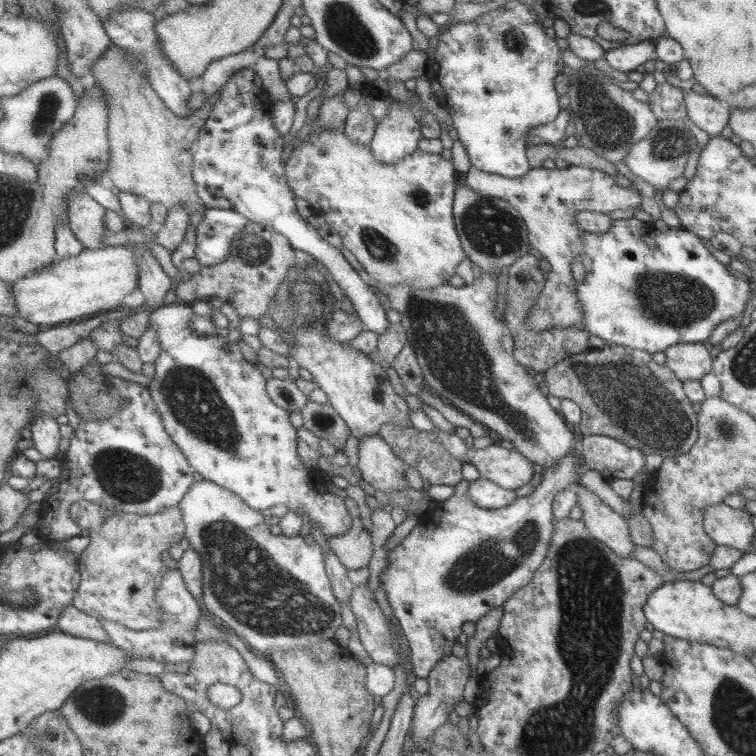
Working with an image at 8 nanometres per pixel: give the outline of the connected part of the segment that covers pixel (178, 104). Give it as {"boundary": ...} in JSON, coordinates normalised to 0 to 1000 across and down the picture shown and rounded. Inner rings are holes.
{"boundary":[[[172,11],[151,16],[138,30],[148,56],[163,62],[169,69],[181,73],[187,82],[196,90],[198,108],[201,115],[210,123],[210,127],[220,135],[222,142],[233,149],[234,153],[251,153],[251,132],[254,131],[255,111],[247,106],[228,86],[228,82],[217,73],[209,58],[209,45],[204,34],[209,28],[206,20],[188,11]]]}

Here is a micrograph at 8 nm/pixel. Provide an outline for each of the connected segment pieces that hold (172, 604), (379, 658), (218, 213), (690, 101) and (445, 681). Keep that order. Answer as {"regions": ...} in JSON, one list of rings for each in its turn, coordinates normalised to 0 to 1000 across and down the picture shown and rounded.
{"regions":[[[[238,751],[222,754],[217,762],[212,778],[209,778],[206,792],[214,802],[214,827],[197,835],[180,835],[168,831],[164,825],[136,819],[136,831],[142,833],[148,851],[165,858],[176,870],[200,872],[217,878],[235,878],[239,876],[254,877],[258,873],[259,852],[262,847],[257,840],[267,812],[272,810],[269,795],[261,794],[247,778]]],[[[485,771],[472,775],[467,782],[464,803],[474,817],[479,851],[493,869],[495,877],[522,884],[528,869],[526,860],[521,856],[521,841],[512,815],[507,812]]],[[[295,275],[274,276],[269,295],[261,302],[259,341],[279,353],[298,348],[306,337],[315,311],[329,300],[329,288]]],[[[909,119],[905,122],[905,139],[906,156],[931,172],[938,181],[951,179],[954,172],[963,167],[967,144],[960,135]]],[[[599,866],[587,868],[567,889],[563,896],[565,918],[556,921],[552,934],[549,934],[550,942],[546,951],[545,971],[541,976],[541,992],[560,992],[570,981],[575,966],[593,955],[594,942],[610,930],[614,907],[620,896],[622,884],[618,870],[604,872]]]]}

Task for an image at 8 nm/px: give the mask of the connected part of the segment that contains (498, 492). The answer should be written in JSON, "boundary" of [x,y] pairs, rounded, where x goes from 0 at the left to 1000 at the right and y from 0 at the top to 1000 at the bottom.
{"boundary":[[[638,631],[619,639],[619,657],[643,673],[665,672],[683,660],[680,649],[663,646]]]}

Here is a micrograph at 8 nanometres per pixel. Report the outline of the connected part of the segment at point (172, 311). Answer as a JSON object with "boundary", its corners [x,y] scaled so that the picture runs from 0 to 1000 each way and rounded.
{"boundary":[[[231,398],[200,413],[198,434],[210,439],[214,467],[205,480],[205,495],[197,507],[201,525],[212,541],[222,573],[249,603],[250,614],[267,634],[280,635],[295,646],[313,652],[332,672],[351,676],[376,667],[388,677],[407,680],[417,696],[431,709],[448,709],[464,701],[468,683],[458,660],[438,651],[435,639],[425,632],[425,623],[403,619],[394,597],[394,566],[386,560],[384,545],[368,536],[354,520],[354,501],[345,489],[327,479],[313,452],[304,452],[296,439],[274,444],[255,437],[261,417],[253,402]]]}

